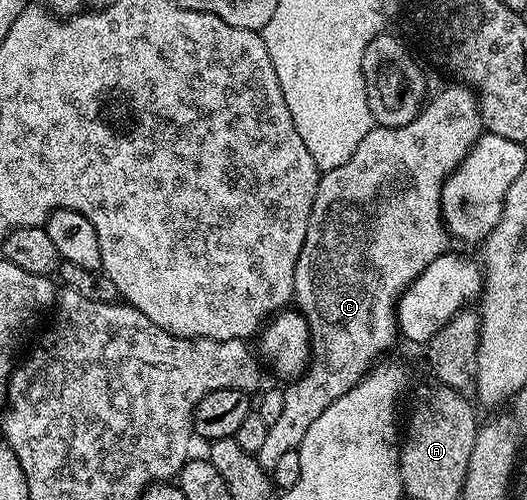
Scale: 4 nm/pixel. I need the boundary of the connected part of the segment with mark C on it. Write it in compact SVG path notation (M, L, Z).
M463 83L451 84L446 86L433 101L431 98L410 123L397 129L374 127L366 135L366 139L362 139L362 143L358 143L354 155L350 155L350 159L346 159L346 163L342 163L342 167L334 167L321 176L318 183L318 195L314 195L314 211L310 211L310 227L306 227L306 243L302 243L302 251L298 255L298 263L294 271L294 291L292 292L295 308L305 317L305 321L309 325L311 357L308 360L307 369L289 384L292 386L287 386L284 389L282 416L266 431L266 440L264 440L262 451L258 454L260 466L266 471L271 471L276 460L282 455L286 455L286 451L299 450L302 439L306 439L306 431L310 431L310 426L314 424L314 419L318 419L318 415L322 415L322 411L326 411L326 407L330 407L330 403L334 403L334 399L342 399L342 395L346 395L346 391L350 391L350 387L358 384L367 375L368 370L387 354L384 352L395 343L396 339L398 340L396 309L404 290L422 275L434 259L449 252L450 234L447 225L444 224L444 212L440 210L444 183L448 176L460 166L460 162L468 154L468 150L475 145L476 140L485 132L484 120L480 114L480 102L476 94Z

